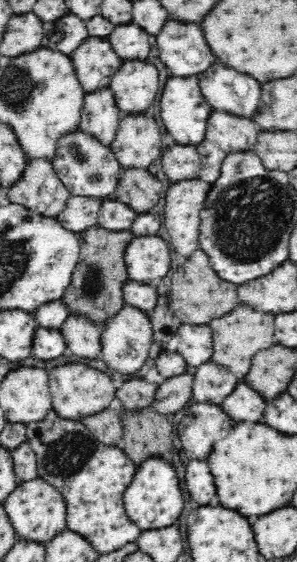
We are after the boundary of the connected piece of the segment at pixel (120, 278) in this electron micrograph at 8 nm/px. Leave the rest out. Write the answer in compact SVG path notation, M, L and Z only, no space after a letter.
M101 226L88 229L86 232L79 234L80 245L80 262L76 265L71 283L67 285L65 293L60 298L67 306L70 314L89 319L89 322L97 324L97 326L104 329L106 323L112 320L116 315L127 305L124 298L124 285L130 280L128 276L128 269L125 263L125 252L132 242L132 230L127 231L111 231Z

